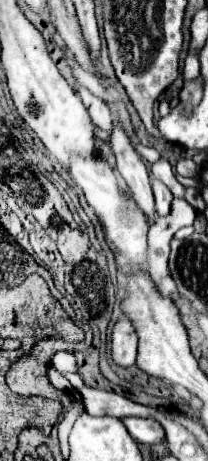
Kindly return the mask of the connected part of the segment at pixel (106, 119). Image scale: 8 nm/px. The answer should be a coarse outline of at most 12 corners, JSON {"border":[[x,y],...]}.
{"border":[[78,86],[92,124],[110,136],[114,120],[108,106]]}

